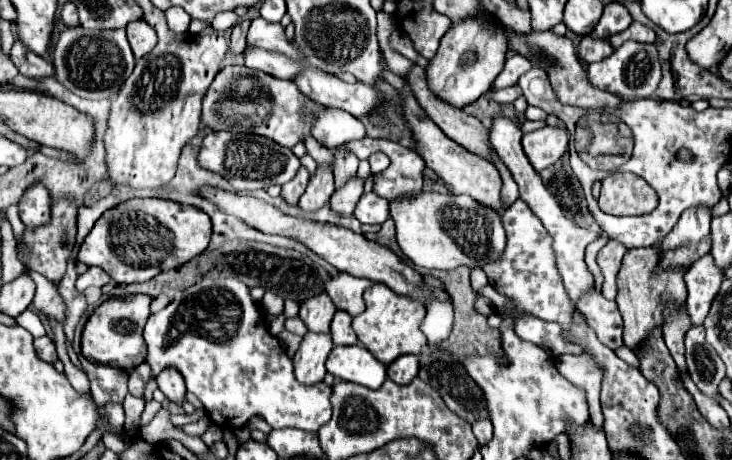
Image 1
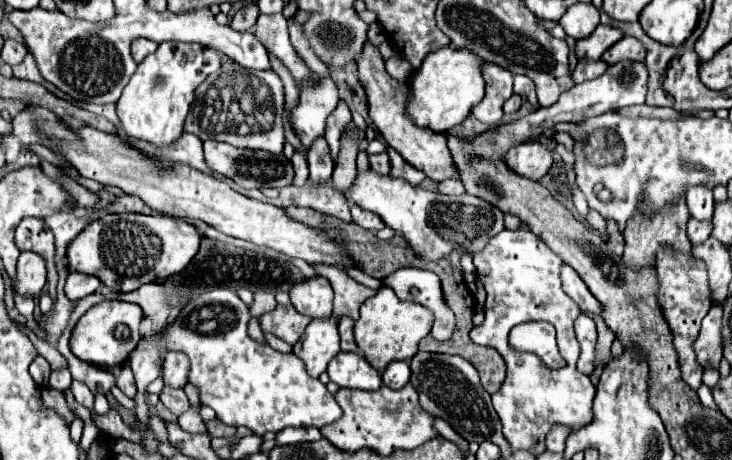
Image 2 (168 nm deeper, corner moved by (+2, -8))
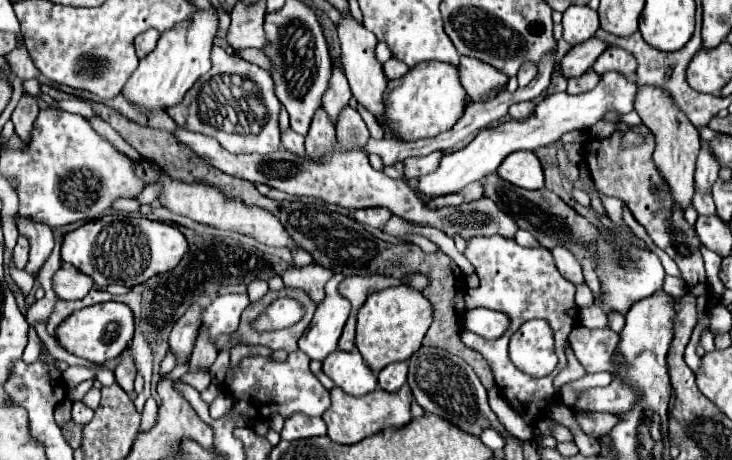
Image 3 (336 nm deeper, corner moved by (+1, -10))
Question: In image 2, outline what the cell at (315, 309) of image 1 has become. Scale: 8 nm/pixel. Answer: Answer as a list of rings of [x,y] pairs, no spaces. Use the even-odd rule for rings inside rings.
[[[309,278],[297,286],[293,286],[293,292],[289,292],[291,304],[297,312],[317,320],[317,318],[329,318],[331,316],[331,302],[333,302],[333,290],[325,278]]]

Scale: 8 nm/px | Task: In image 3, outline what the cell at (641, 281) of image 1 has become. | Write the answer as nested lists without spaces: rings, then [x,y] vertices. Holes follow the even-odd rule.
[[[638,86],[638,92],[634,96],[634,110],[656,138],[654,162],[658,164],[658,170],[670,184],[678,206],[686,208],[694,196],[694,168],[702,146],[698,130],[690,124],[690,120],[686,120],[686,114],[680,112],[672,96],[658,86]]]

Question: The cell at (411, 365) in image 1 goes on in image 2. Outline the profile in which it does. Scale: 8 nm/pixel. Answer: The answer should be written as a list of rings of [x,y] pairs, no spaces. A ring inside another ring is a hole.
[[[391,362],[383,372],[383,384],[393,390],[399,390],[409,382],[409,376],[411,376],[411,370],[407,362]]]

